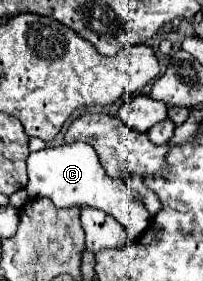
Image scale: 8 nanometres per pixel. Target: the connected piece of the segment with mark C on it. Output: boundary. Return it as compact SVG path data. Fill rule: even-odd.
M77 142L71 146L67 144L49 146L39 152L33 152L27 158L27 172L29 172L29 182L25 190L29 198L37 198L37 196L51 198L57 208L73 208L73 206L99 208L111 214L113 218L117 218L125 226L129 240L137 240L151 222L151 214L137 198L137 194L123 180L109 178L103 166L99 164L97 152L85 142Z

